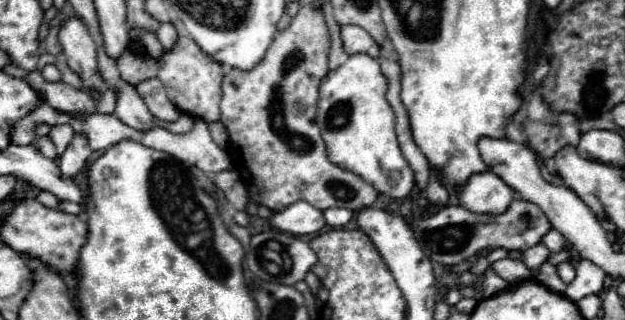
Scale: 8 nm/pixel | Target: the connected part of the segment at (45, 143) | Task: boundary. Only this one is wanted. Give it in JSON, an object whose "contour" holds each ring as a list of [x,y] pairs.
{"contour":[[[38,137],[32,145],[36,145],[36,149],[40,149],[40,153],[44,153],[44,157],[50,157],[50,159],[58,157],[56,147],[54,147],[54,143],[52,143],[50,137]]]}

